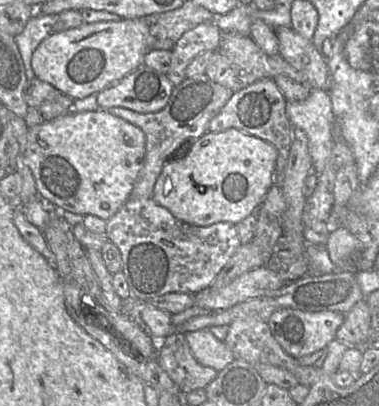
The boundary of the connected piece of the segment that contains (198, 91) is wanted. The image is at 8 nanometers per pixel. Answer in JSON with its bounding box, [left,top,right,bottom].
[105,73,234,199]

